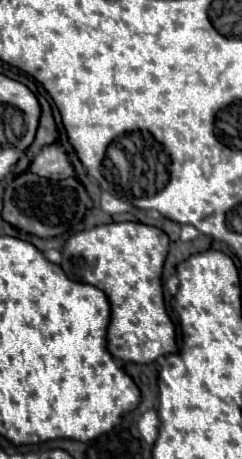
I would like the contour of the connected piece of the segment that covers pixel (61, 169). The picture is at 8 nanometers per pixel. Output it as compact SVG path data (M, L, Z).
M55 144L41 148L41 152L33 158L29 170L33 174L39 174L43 178L51 178L51 180L61 180L61 178L69 178L73 176L73 166L67 158L65 152L61 152Z

